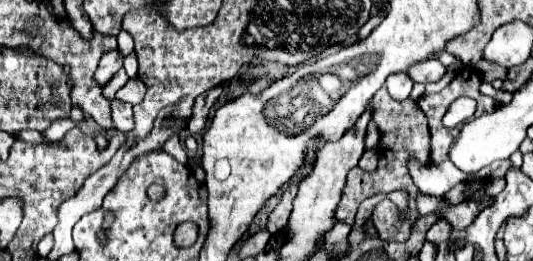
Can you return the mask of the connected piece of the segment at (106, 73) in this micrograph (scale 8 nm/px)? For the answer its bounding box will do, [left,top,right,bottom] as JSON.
[95,49,123,85]

